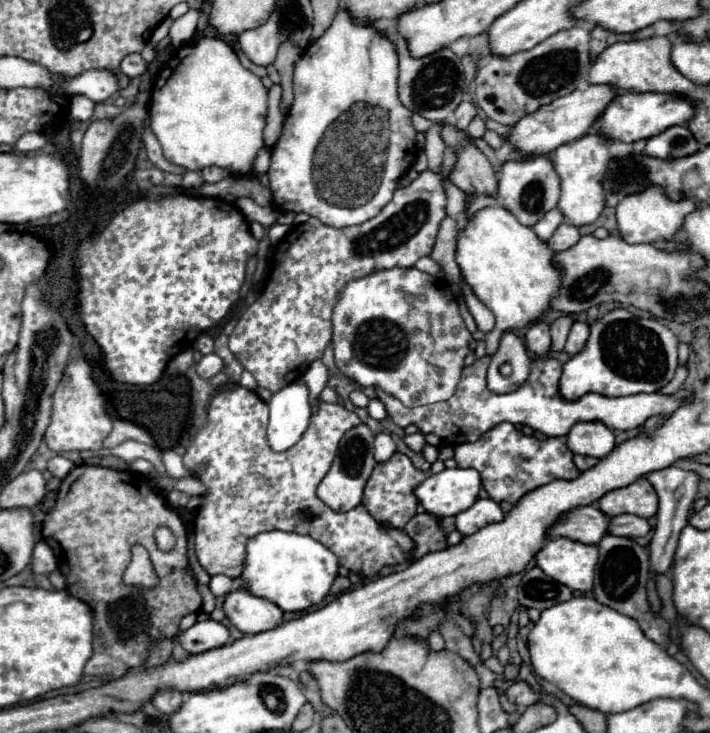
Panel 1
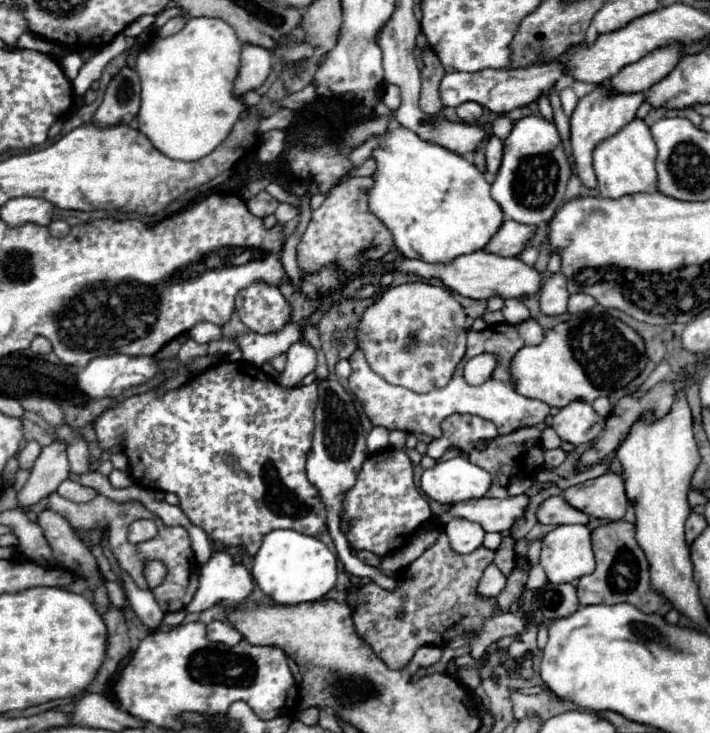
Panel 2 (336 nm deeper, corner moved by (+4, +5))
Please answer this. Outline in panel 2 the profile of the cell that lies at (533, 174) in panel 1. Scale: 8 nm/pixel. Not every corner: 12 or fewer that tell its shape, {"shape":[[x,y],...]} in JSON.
{"shape":[[525,116],[505,140],[491,198],[545,226],[571,164],[559,132]]}

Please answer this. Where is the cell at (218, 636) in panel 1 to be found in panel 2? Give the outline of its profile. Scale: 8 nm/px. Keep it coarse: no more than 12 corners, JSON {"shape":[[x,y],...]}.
{"shape":[[229,622],[207,624],[211,640],[235,646],[243,638]]}

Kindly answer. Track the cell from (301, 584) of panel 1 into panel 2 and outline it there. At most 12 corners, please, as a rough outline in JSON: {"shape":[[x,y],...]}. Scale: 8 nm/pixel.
{"shape":[[295,530],[263,538],[251,574],[277,604],[335,588],[337,558]]}

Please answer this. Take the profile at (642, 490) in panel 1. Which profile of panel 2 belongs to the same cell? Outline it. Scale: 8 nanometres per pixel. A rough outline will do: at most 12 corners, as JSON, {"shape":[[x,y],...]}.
{"shape":[[609,472],[563,492],[591,518],[621,520],[623,478]]}

